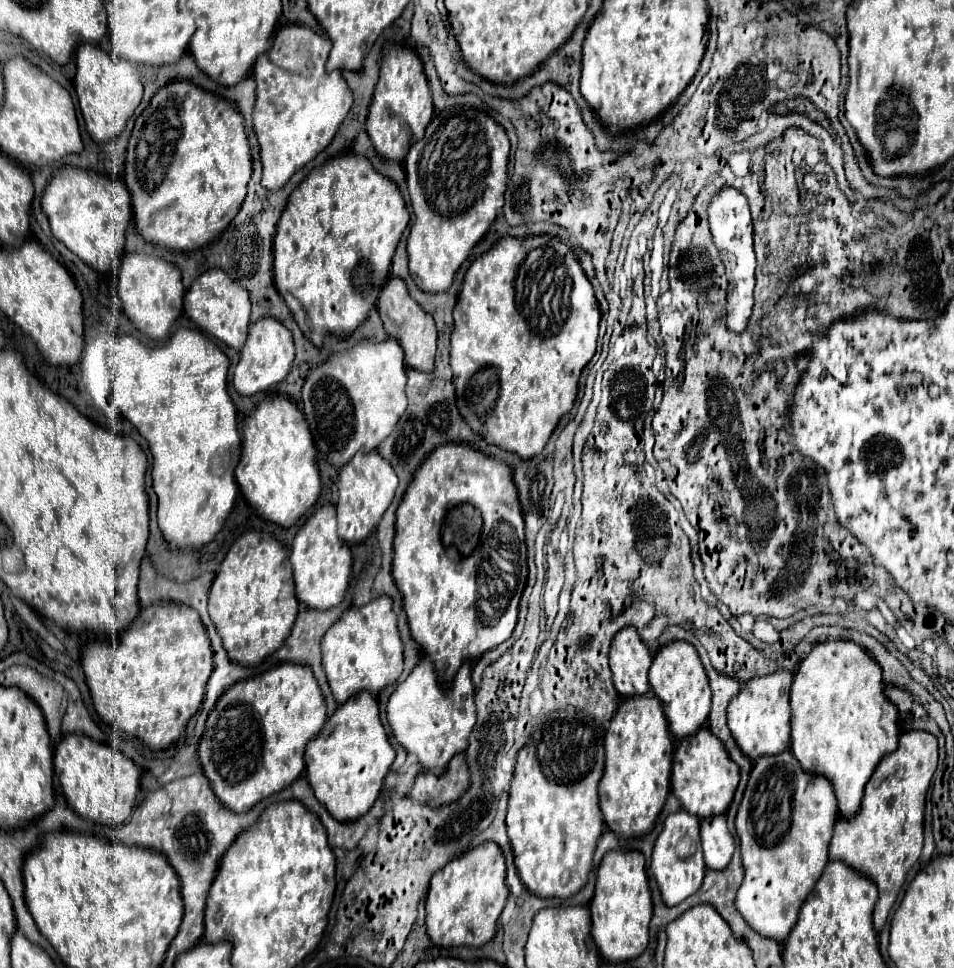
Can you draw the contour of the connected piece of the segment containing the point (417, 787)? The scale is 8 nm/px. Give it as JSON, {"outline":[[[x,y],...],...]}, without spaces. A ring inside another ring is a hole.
{"outline":[[[458,753],[442,777],[422,771],[416,777],[410,797],[420,799],[422,793],[430,793],[432,797],[428,801],[430,805],[444,805],[444,803],[452,803],[458,797],[462,797],[468,787],[470,787],[470,771],[466,763],[466,753]]]}

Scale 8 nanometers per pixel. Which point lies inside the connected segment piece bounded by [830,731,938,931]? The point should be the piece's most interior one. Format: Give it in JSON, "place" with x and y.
{"place":[884,840]}

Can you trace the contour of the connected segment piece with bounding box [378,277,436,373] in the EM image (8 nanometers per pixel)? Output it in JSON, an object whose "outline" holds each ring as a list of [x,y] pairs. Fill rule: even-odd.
{"outline":[[[392,277],[388,285],[382,289],[378,299],[378,313],[384,323],[384,331],[388,337],[398,339],[406,353],[406,363],[416,369],[430,373],[434,369],[434,355],[436,355],[436,325],[432,315],[428,315],[410,295],[406,289],[406,283],[398,277]]]}

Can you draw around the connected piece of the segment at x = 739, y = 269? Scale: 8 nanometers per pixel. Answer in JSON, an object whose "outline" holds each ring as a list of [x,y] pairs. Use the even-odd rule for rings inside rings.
{"outline":[[[736,189],[720,191],[712,203],[708,205],[708,223],[710,233],[714,237],[716,247],[722,253],[722,261],[728,275],[728,329],[732,333],[742,333],[748,327],[752,307],[754,307],[754,285],[756,285],[756,255],[754,255],[754,241],[752,241],[752,217],[746,197]]]}

